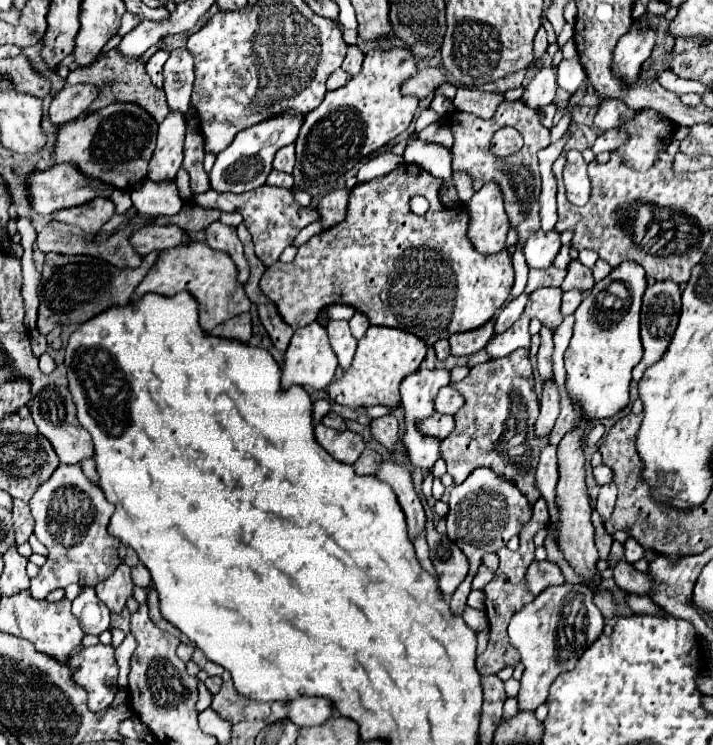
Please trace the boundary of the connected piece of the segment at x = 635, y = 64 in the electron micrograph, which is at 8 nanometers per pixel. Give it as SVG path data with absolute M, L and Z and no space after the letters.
M636 24L618 40L612 58L612 70L618 80L622 80L622 84L632 84L640 76L640 66L650 58L654 40L656 30L638 30Z

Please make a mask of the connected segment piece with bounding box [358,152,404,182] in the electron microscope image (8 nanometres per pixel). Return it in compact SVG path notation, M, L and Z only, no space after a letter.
M380 152L374 158L370 158L368 162L364 162L364 166L358 172L358 182L370 182L378 176L384 176L388 172L392 172L396 166L400 166L404 162L402 156L396 156L392 152Z

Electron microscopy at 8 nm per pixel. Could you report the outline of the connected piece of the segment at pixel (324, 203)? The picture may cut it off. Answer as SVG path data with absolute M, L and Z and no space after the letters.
M344 188L344 190L334 190L334 192L326 194L326 196L320 200L318 212L320 212L320 216L322 216L320 224L322 224L324 228L332 228L334 224L340 224L340 222L346 218L348 196L350 196L350 192Z

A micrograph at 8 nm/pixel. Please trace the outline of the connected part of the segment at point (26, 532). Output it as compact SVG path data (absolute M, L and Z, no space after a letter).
M14 500L14 530L16 530L16 542L24 544L28 542L28 536L34 532L34 518L30 514L30 508L22 500Z

